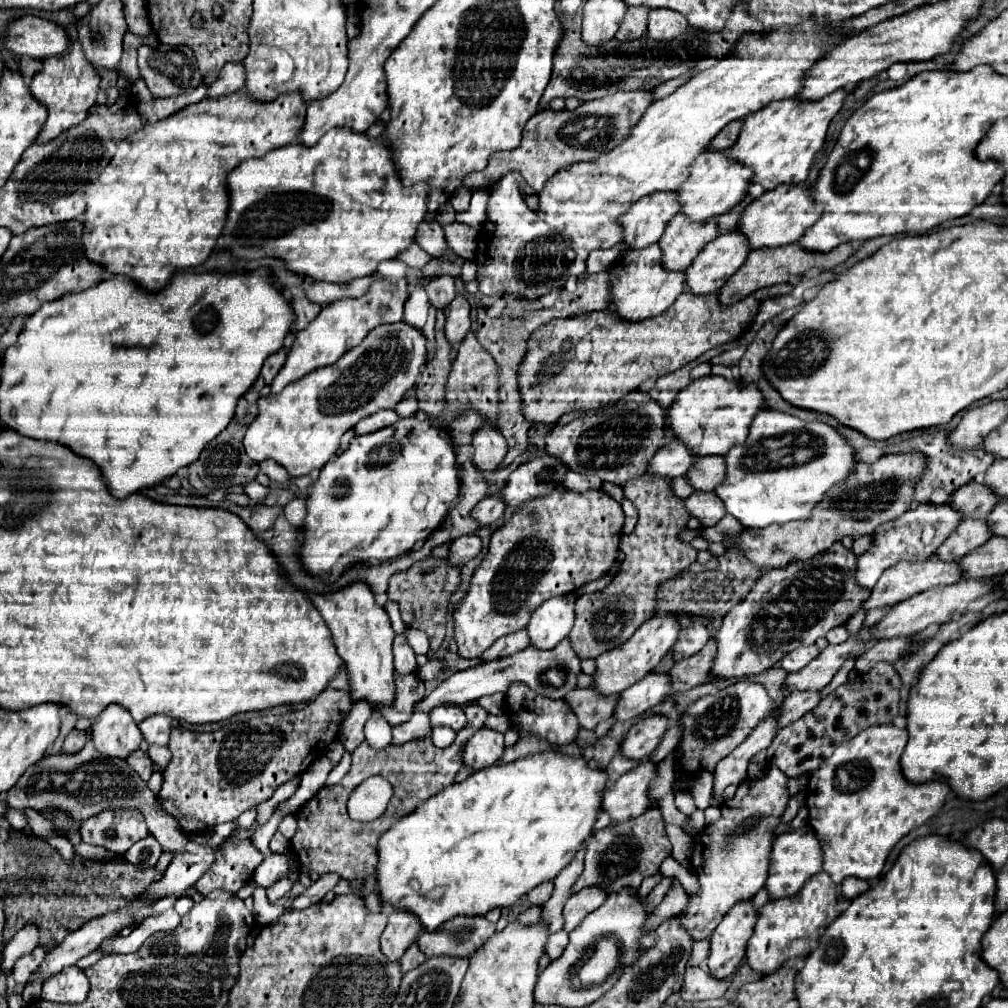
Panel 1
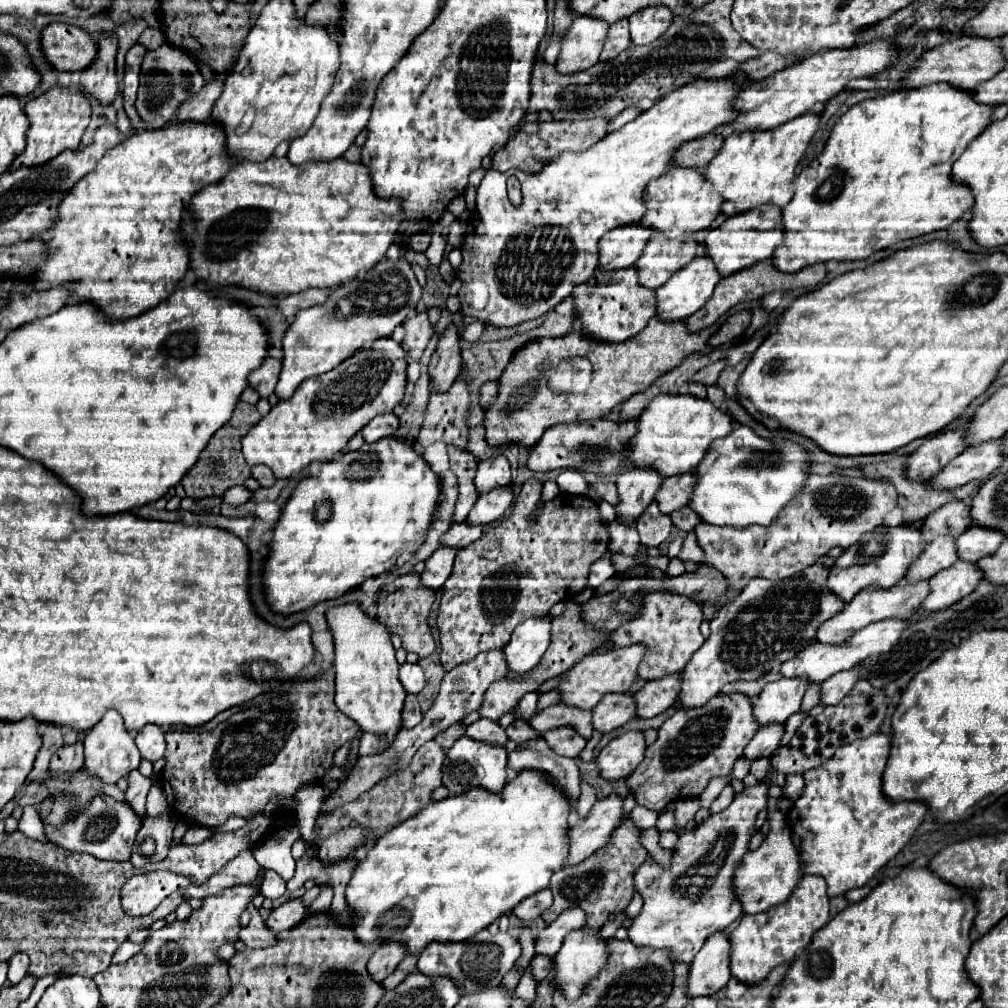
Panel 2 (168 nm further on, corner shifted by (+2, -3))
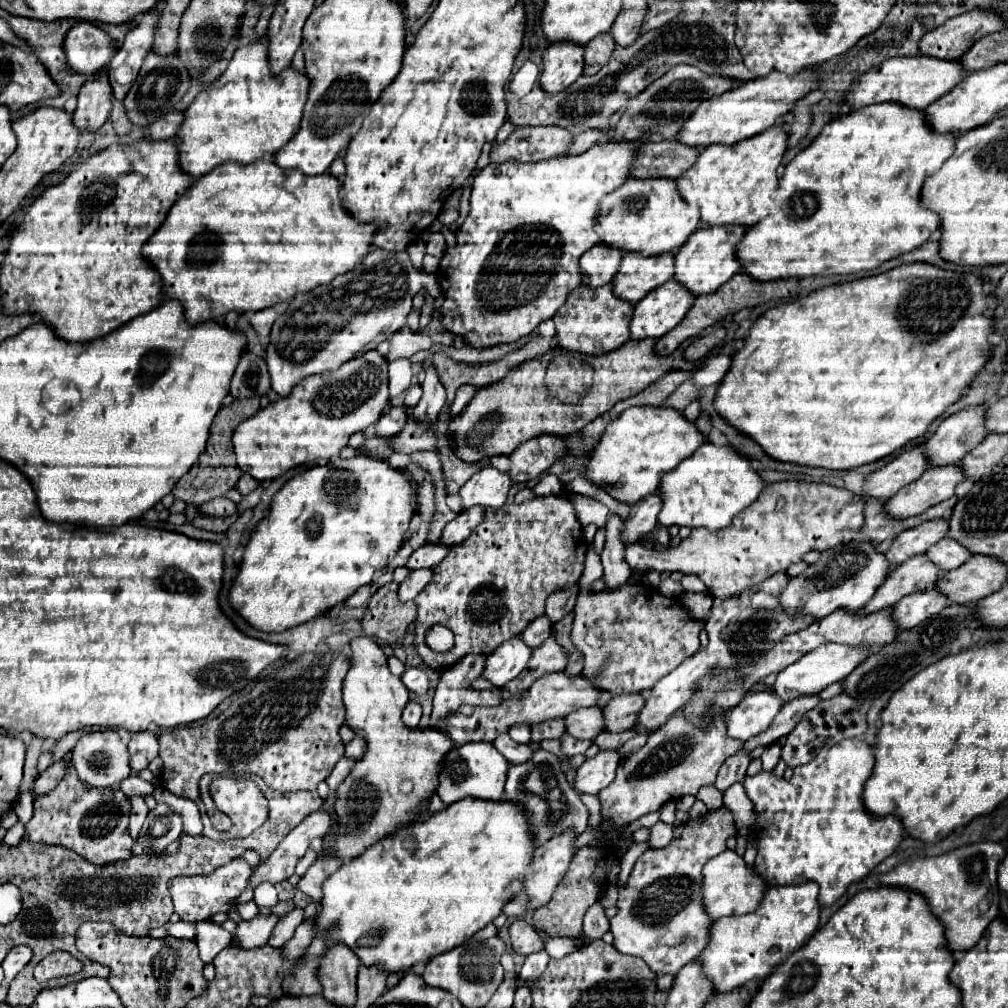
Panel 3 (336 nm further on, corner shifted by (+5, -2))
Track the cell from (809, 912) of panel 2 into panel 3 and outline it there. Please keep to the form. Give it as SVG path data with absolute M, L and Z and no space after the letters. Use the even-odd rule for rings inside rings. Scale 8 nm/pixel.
M815 882L769 888L757 910L743 916L725 916L715 920L709 926L709 942L699 956L703 976L711 980L713 990L725 994L749 980L765 978L779 962L783 962L785 956L801 948L819 924L817 894L819 886Z

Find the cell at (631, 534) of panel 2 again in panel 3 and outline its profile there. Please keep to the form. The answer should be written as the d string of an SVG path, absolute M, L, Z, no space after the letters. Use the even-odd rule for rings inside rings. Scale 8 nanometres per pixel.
M777 482L765 486L765 492L749 506L745 512L737 514L737 520L729 524L729 528L723 528L721 532L709 532L705 528L693 528L691 536L683 540L679 546L671 546L667 552L659 552L655 548L645 548L641 542L629 544L625 552L625 562L629 564L631 572L683 572L683 574L697 574L703 584L707 586L707 592L713 598L731 598L737 592L743 592L751 586L757 586L771 578L777 572L787 570L787 566L801 562L801 556L811 552L811 550L829 550L837 544L843 542L845 532L859 532L863 526L863 508L865 502L845 490L845 488L835 488L827 484L809 484L809 482Z

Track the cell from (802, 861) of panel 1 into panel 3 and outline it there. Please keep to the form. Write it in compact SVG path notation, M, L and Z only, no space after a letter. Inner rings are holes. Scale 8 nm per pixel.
M735 850L721 852L721 856L715 856L703 868L703 898L701 900L703 900L705 914L711 916L711 920L753 912L759 906L765 890L767 890L765 882L757 876L755 870L749 870L745 866L743 858L737 856Z

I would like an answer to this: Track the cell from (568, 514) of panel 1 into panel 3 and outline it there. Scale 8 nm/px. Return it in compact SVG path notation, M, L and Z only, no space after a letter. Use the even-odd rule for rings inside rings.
M561 494L533 498L519 506L505 504L501 508L483 508L483 522L465 542L449 550L449 554L433 568L433 580L415 598L417 618L413 644L423 664L433 670L443 670L461 660L461 656L489 654L505 640L521 634L531 620L545 612L545 598L549 594L581 578L585 552L587 542L583 540L583 530L575 518L573 504ZM433 624L443 624L455 634L455 646L445 654L437 654L425 644L425 632Z

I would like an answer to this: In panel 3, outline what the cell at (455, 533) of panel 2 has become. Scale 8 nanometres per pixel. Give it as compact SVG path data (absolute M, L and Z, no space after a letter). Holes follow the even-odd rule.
M425 544L425 546L417 548L417 550L409 556L405 568L409 568L409 570L417 570L417 568L433 568L433 566L437 566L437 564L445 558L447 550L449 550L449 546Z

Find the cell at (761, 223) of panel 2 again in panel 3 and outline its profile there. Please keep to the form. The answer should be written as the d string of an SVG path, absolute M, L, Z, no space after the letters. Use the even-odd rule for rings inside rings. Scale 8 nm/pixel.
M709 226L699 228L689 236L685 246L681 246L675 252L675 274L673 280L677 280L685 290L689 290L693 296L701 294L713 294L721 284L725 284L733 274L741 272L741 264L735 258L735 248L741 236L747 232L743 226Z

